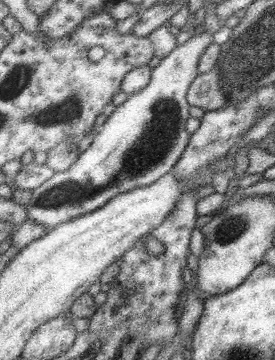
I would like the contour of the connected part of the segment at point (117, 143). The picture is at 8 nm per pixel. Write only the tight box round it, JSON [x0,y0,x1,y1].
[26,31,212,229]

